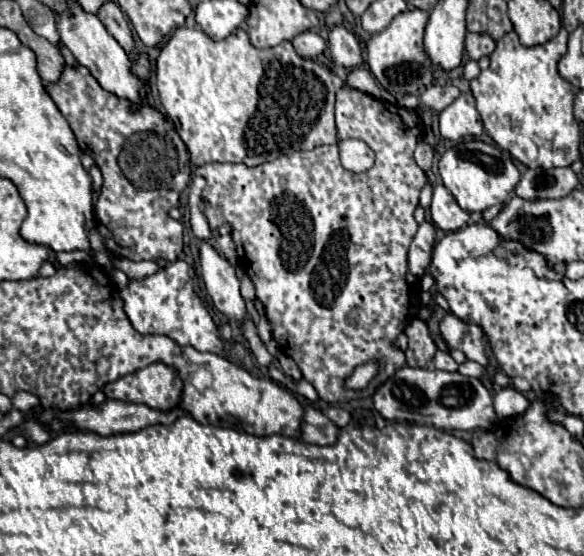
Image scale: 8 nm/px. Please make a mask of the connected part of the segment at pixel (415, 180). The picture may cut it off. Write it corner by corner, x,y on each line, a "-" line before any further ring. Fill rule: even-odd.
345,86
337,92
335,122
339,140
357,138
375,152
375,164
367,172
355,174
345,170
339,164
339,146
331,144
279,156
255,168
213,162
195,168
195,174
207,180
201,198
205,202
203,214
209,220
209,228
215,230
225,222
231,224
239,266
255,284
257,298
265,306
271,334
281,352
297,362
303,378
313,384
323,402
345,404
371,398
387,378
405,366
405,352
397,348
395,342
409,320
417,318
421,308
421,284
407,266
407,246
419,226
413,212
427,176
413,158
415,146
423,136
423,122
415,110
409,112
407,108
-
373,358
383,360
387,366
367,390
351,392
343,388
343,384
337,384
337,372
353,372
357,364

